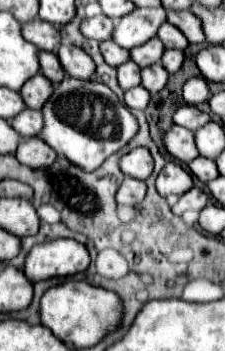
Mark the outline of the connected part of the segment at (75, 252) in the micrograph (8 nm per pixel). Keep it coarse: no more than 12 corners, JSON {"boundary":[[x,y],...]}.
{"boundary":[[74,239],[34,245],[24,275],[36,283],[86,271],[90,255]]}

